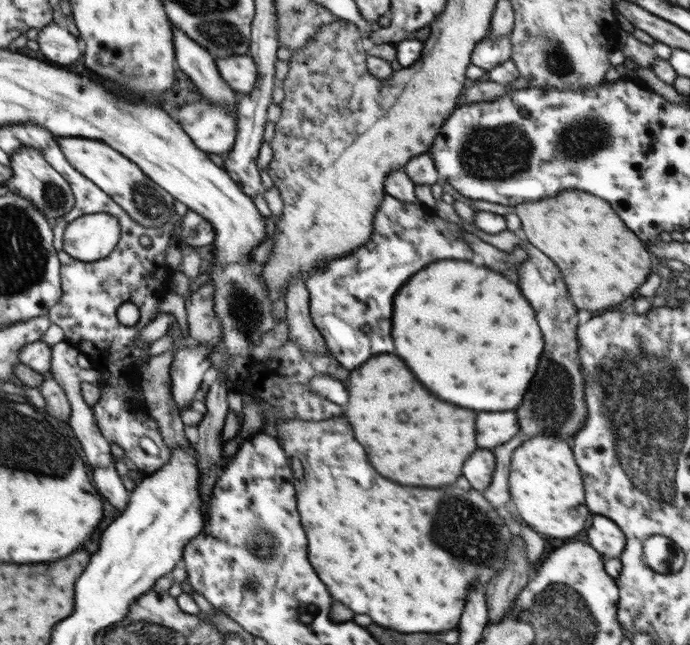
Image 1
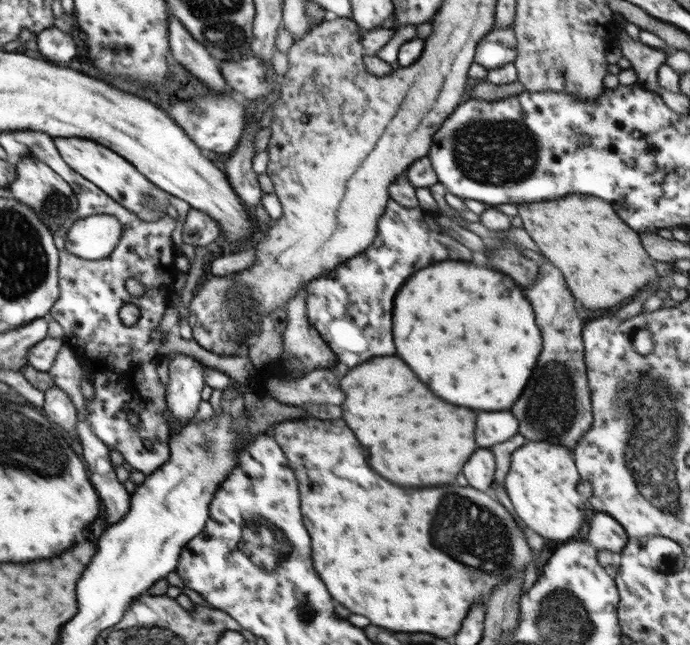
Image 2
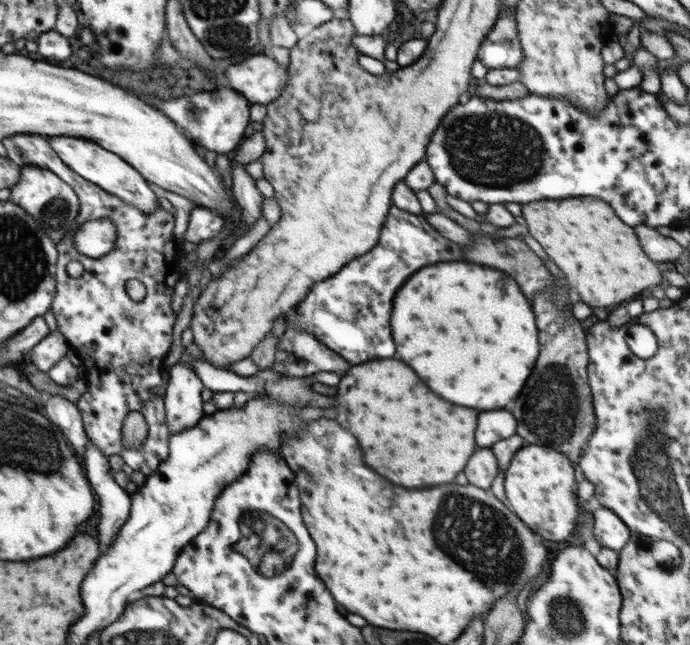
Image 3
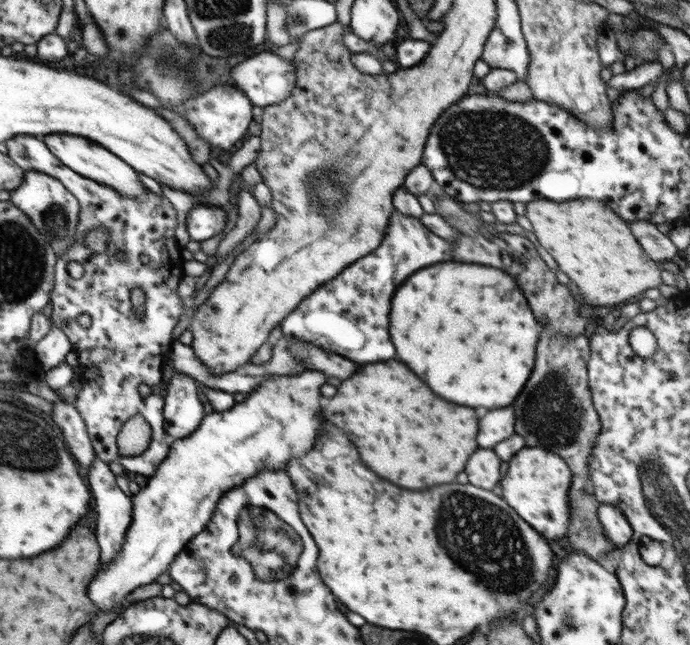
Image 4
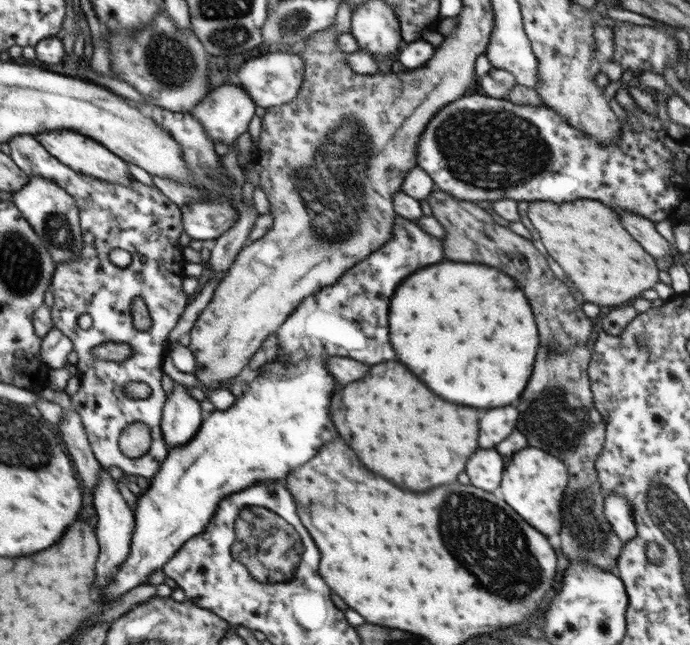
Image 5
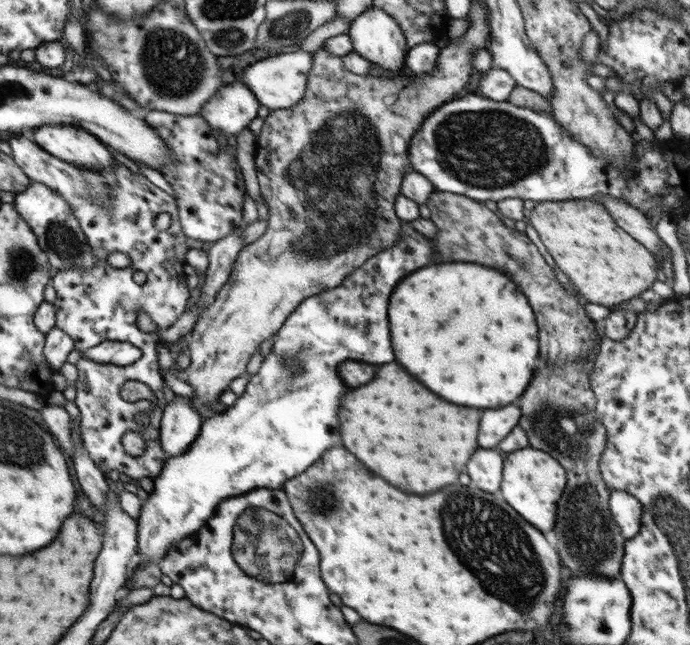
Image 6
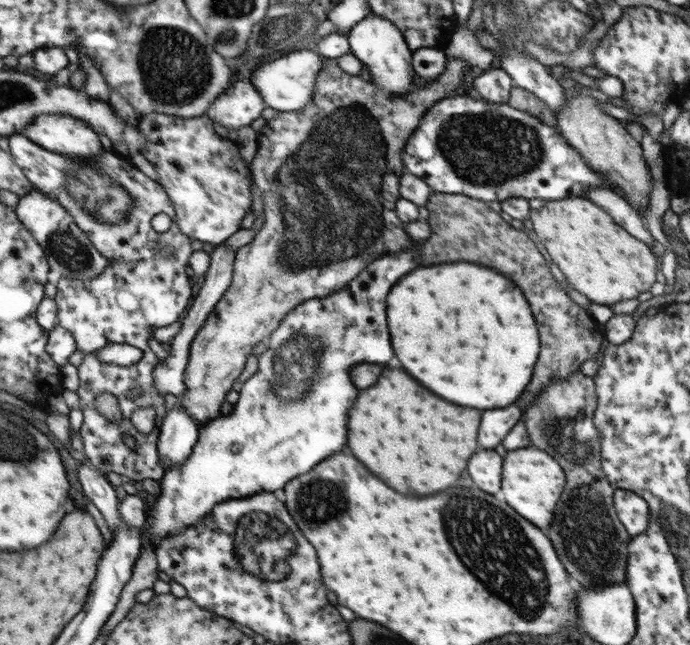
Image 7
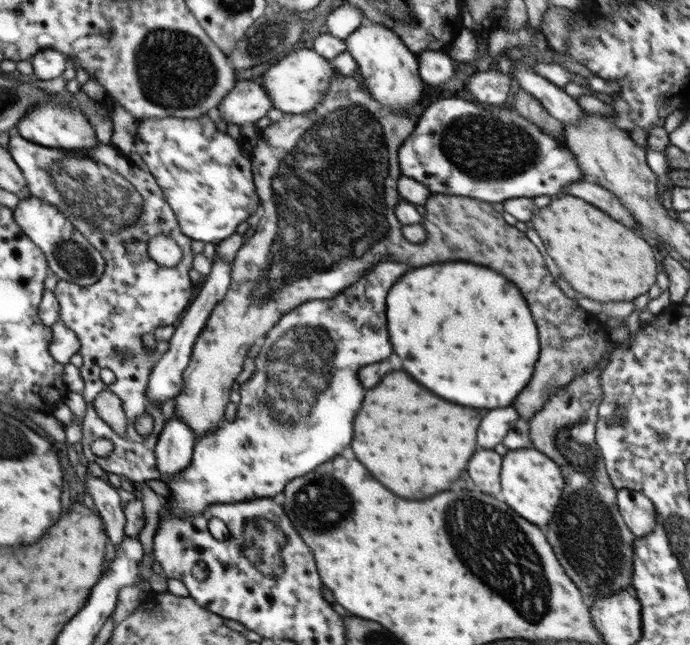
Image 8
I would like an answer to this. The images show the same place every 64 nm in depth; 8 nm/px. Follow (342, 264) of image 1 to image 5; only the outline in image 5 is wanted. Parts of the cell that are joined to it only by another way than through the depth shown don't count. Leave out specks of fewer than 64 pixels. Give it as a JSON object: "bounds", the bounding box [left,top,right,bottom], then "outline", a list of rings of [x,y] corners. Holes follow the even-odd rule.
{"bounds":[102,215,444,603],"outline":[[[397,215],[394,221],[394,229],[392,229],[392,237],[390,237],[390,240],[388,240],[380,250],[372,252],[366,260],[362,260],[362,262],[358,262],[358,264],[352,266],[352,268],[348,268],[348,271],[340,276],[340,280],[330,286],[325,286],[316,294],[307,296],[296,307],[296,310],[294,310],[294,312],[286,318],[286,321],[280,325],[276,334],[278,347],[284,349],[286,358],[284,358],[282,362],[280,362],[278,358],[274,358],[271,363],[264,364],[262,370],[258,372],[258,376],[249,384],[248,390],[245,390],[243,396],[236,400],[230,408],[213,412],[209,415],[205,414],[202,424],[198,429],[197,436],[192,437],[190,441],[183,445],[178,445],[176,448],[172,448],[168,451],[168,456],[162,461],[160,469],[158,469],[158,472],[149,480],[149,488],[143,490],[138,496],[138,504],[134,510],[136,526],[133,544],[131,546],[131,556],[128,556],[127,562],[123,564],[123,568],[120,568],[120,572],[112,577],[112,581],[110,581],[108,585],[104,585],[104,591],[102,591],[102,594],[104,594],[104,603],[117,600],[125,592],[135,589],[137,586],[145,585],[146,580],[154,574],[154,570],[162,571],[164,565],[176,554],[177,550],[180,550],[184,542],[200,534],[202,530],[204,530],[204,527],[208,526],[208,522],[211,521],[215,510],[224,497],[232,495],[235,492],[240,492],[242,489],[247,489],[252,485],[256,485],[256,483],[260,483],[260,481],[278,481],[286,478],[288,473],[292,473],[292,470],[296,469],[296,467],[302,467],[304,463],[312,459],[312,457],[318,453],[320,446],[332,441],[332,438],[338,436],[338,432],[336,432],[336,428],[334,428],[334,424],[332,424],[332,418],[330,418],[330,414],[328,414],[330,404],[332,404],[332,398],[330,398],[330,396],[332,396],[332,392],[336,390],[336,382],[334,382],[334,376],[331,376],[330,372],[328,372],[326,357],[346,356],[348,358],[354,358],[354,360],[358,360],[358,362],[364,362],[364,364],[380,364],[380,362],[386,362],[386,360],[394,360],[394,350],[392,350],[390,340],[388,340],[390,298],[392,298],[394,290],[398,288],[398,284],[400,284],[404,278],[408,278],[412,272],[416,272],[418,268],[424,268],[424,266],[442,262],[442,260],[444,260],[444,244],[442,244],[442,240],[440,240],[440,238],[434,238],[434,236],[430,236],[430,234],[426,234],[426,232],[422,230],[422,227],[415,221]]]}

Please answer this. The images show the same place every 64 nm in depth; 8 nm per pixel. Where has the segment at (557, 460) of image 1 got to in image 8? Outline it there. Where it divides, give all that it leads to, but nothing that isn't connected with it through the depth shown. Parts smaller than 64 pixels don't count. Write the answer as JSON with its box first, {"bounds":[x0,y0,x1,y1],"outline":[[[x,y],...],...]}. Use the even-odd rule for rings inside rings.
{"bounds":[500,446,564,526],"outline":[[[534,446],[511,450],[502,458],[502,488],[500,496],[516,510],[522,518],[536,526],[546,526],[552,519],[554,508],[560,500],[564,477],[560,467],[547,454],[536,450]]]}

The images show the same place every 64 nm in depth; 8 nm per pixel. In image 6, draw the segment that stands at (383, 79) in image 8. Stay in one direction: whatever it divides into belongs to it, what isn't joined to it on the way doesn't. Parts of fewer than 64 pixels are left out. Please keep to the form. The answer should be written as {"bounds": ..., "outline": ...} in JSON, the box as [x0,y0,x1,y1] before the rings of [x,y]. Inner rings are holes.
{"bounds":[348,5,409,79],"outline":[[[372,5],[362,14],[356,16],[354,21],[350,22],[348,35],[352,39],[354,51],[373,64],[375,73],[382,77],[392,77],[392,79],[402,77],[401,69],[403,66],[406,66],[404,57],[406,57],[409,47],[396,19],[393,19],[380,7]],[[383,72],[386,76],[383,75]]]}

